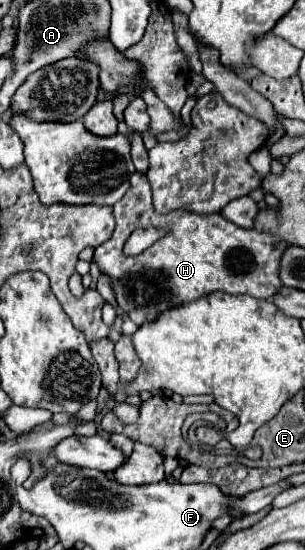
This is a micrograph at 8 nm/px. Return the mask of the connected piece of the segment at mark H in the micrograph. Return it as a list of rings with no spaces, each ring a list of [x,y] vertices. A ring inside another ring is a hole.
[[[135,172],[131,176],[131,188],[113,206],[113,216],[115,216],[115,222],[117,222],[115,232],[107,242],[103,242],[101,246],[95,248],[95,260],[101,268],[101,272],[105,272],[113,280],[113,288],[115,288],[115,296],[117,296],[119,306],[131,316],[131,320],[137,326],[155,318],[157,314],[161,314],[163,310],[167,310],[171,306],[191,302],[191,300],[207,296],[215,290],[221,290],[221,292],[227,292],[227,294],[247,294],[247,296],[253,296],[253,298],[259,298],[259,300],[267,300],[283,286],[279,282],[277,268],[279,268],[279,254],[283,254],[283,250],[287,248],[285,242],[281,242],[279,238],[265,234],[265,232],[239,228],[233,222],[225,220],[217,212],[215,214],[195,214],[191,210],[179,208],[179,210],[173,210],[169,214],[157,214],[153,210],[153,204],[151,204],[149,180],[141,172]],[[137,228],[157,228],[157,230],[165,230],[167,234],[161,236],[151,248],[143,250],[141,254],[125,256],[123,244],[129,238],[129,234]]]

